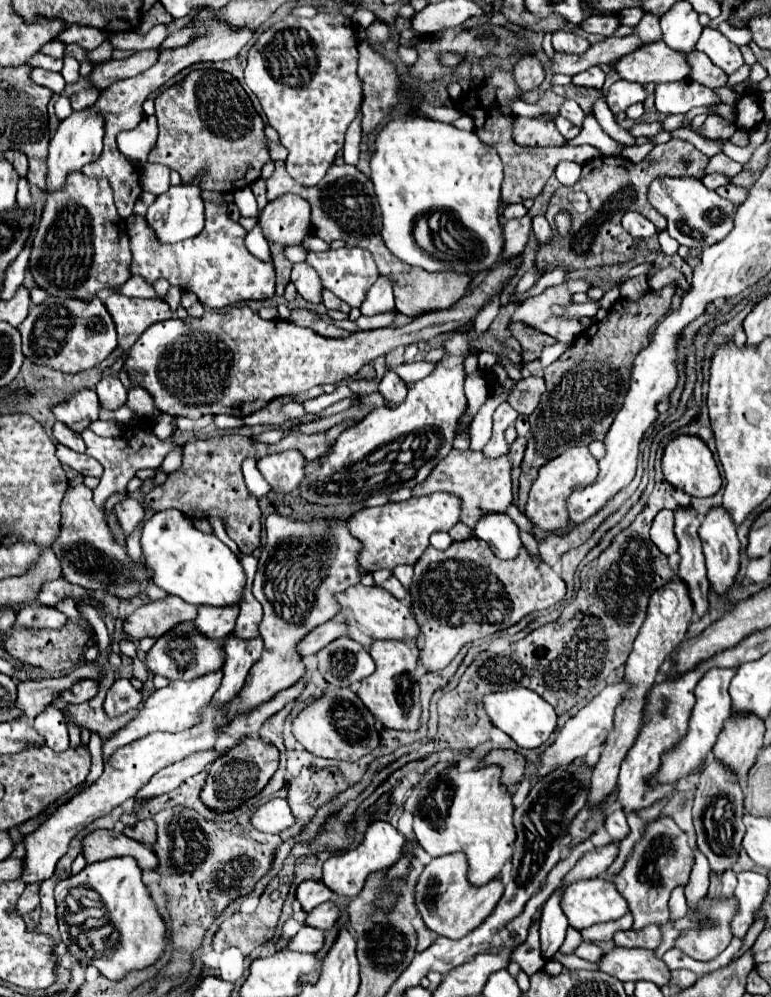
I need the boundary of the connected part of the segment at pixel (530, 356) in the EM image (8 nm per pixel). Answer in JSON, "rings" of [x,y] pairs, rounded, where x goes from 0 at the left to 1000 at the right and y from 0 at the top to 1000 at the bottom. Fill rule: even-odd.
{"rings":[[[663,324],[660,326],[660,332],[663,336],[676,344],[678,348],[678,362],[691,362],[691,360],[699,360],[702,356],[702,350],[707,346],[717,346],[722,342],[717,342],[717,338],[707,336],[707,334],[699,334],[684,326],[676,326],[676,324]]]}

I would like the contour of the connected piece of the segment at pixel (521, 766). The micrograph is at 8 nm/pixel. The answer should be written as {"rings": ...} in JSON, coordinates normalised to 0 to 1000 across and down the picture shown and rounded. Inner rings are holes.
{"rings":[[[639,751],[626,759],[626,765],[629,767],[645,765],[652,769],[650,785],[655,789],[663,789],[671,783],[676,783],[676,779],[681,779],[681,773],[684,773],[684,761],[676,755],[663,751]]]}

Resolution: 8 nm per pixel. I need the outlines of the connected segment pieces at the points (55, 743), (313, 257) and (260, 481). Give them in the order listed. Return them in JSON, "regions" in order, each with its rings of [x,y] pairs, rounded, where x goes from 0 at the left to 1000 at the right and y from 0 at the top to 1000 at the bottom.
{"regions":[[[[61,707],[58,713],[45,719],[43,729],[53,739],[58,739],[58,747],[69,753],[84,753],[89,749],[84,721],[71,707]]],[[[442,248],[437,252],[427,250],[422,254],[398,254],[398,264],[414,274],[419,288],[432,292],[453,308],[466,308],[468,302],[473,300],[473,294],[492,278],[481,254],[466,248]]],[[[320,460],[320,462],[315,464],[315,478],[318,478],[320,490],[323,490],[323,494],[328,494],[328,498],[339,501],[339,498],[344,498],[344,496],[351,492],[349,484],[346,484],[346,482],[339,478],[339,474],[333,472],[328,460]]]]}

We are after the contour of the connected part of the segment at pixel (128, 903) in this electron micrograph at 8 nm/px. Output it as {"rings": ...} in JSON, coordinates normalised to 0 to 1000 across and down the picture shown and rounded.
{"rings":[[[147,860],[147,862],[115,866],[100,878],[82,882],[71,890],[71,902],[74,902],[77,912],[84,904],[87,894],[95,890],[123,892],[131,898],[134,908],[139,910],[141,924],[147,926],[149,934],[154,934],[154,942],[152,942],[149,950],[141,956],[118,962],[123,966],[123,970],[139,982],[160,982],[162,976],[167,976],[173,972],[185,972],[204,964],[204,960],[209,958],[209,954],[214,950],[214,926],[211,926],[209,918],[204,916],[198,902],[191,898],[191,890],[183,884],[183,872],[173,860]]]}

